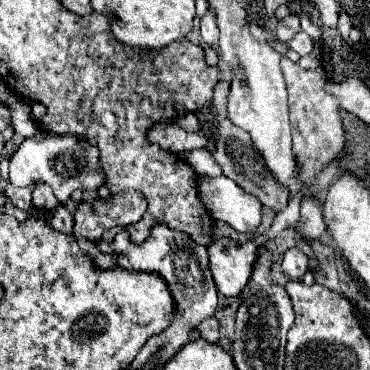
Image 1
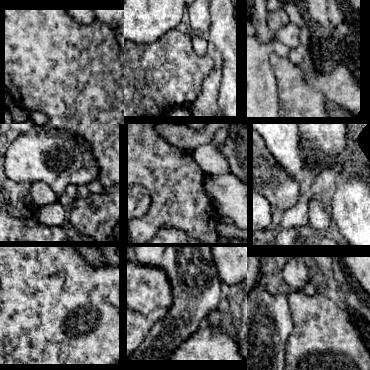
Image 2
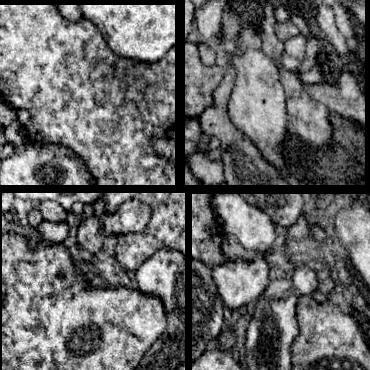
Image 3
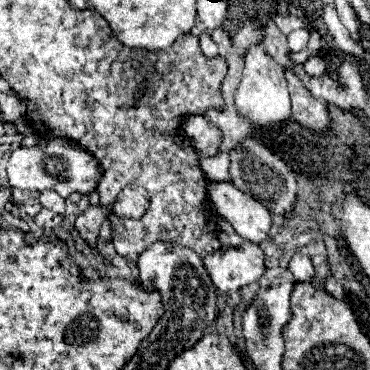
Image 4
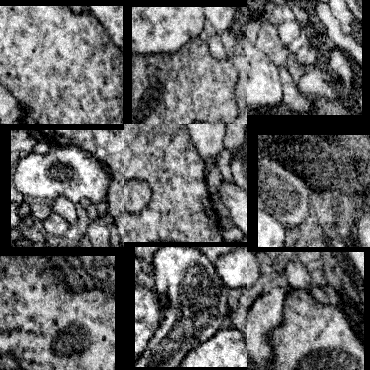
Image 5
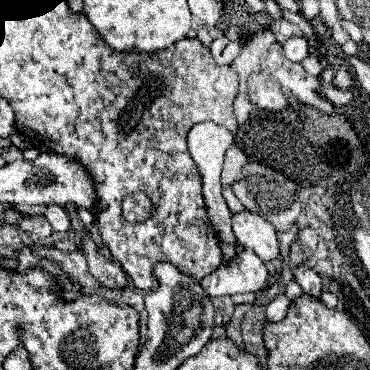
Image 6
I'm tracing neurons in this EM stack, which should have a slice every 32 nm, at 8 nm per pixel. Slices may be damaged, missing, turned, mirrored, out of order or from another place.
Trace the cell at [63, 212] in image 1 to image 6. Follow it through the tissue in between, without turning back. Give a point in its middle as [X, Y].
[39, 225]

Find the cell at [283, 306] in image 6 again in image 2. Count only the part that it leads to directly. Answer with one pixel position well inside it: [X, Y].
[266, 326]

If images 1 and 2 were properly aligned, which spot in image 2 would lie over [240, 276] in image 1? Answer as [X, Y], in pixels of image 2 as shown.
[243, 265]

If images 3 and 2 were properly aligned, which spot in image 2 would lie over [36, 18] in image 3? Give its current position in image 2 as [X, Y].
[48, 20]

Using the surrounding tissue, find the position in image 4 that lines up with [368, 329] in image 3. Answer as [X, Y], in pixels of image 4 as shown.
[362, 313]

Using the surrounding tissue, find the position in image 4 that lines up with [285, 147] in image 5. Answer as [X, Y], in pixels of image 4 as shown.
[274, 136]

